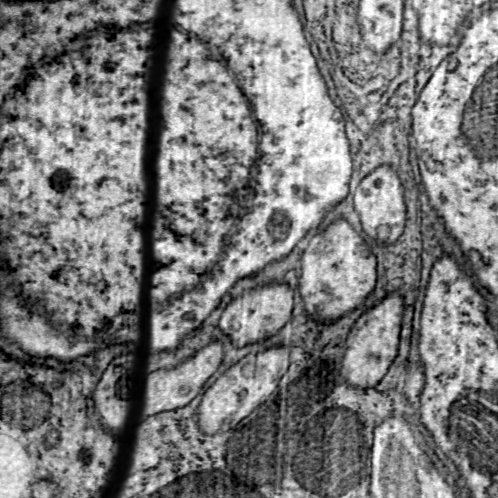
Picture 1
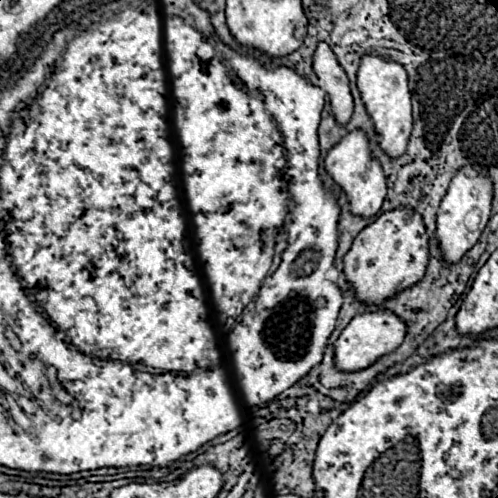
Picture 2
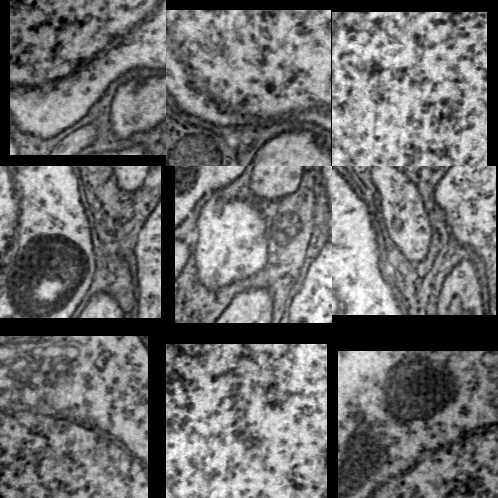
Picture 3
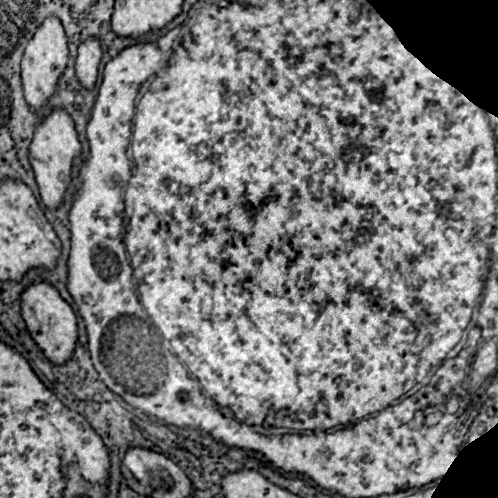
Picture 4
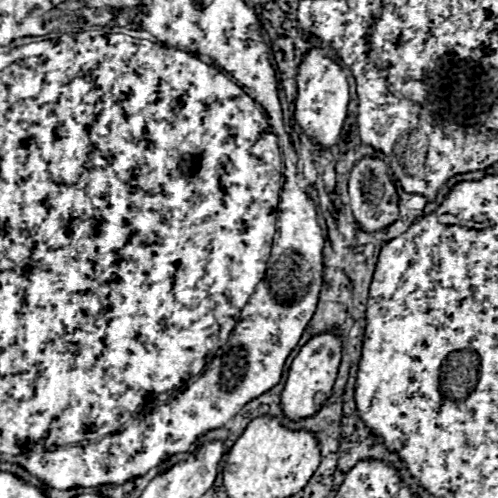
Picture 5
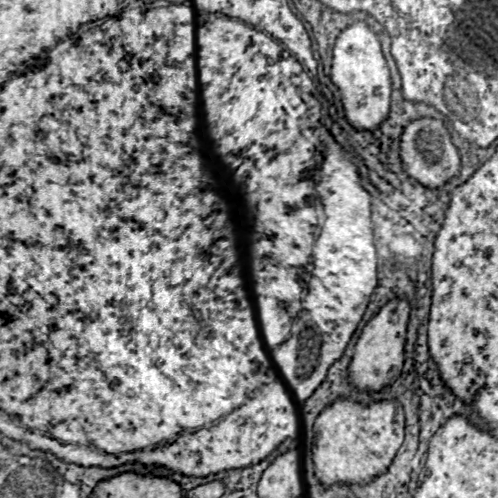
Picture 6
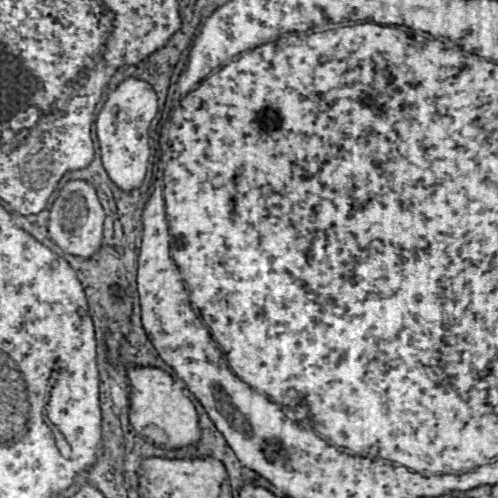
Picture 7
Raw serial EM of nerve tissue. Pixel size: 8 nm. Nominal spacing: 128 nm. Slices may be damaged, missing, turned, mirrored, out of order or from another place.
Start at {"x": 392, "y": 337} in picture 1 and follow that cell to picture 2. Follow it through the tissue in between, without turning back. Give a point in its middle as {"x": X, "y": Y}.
{"x": 465, "y": 210}

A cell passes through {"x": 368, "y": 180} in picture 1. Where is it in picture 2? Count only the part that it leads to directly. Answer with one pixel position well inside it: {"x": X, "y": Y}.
{"x": 373, "y": 336}

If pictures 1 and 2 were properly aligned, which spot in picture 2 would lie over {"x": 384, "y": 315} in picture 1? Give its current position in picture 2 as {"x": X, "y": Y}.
{"x": 441, "y": 273}

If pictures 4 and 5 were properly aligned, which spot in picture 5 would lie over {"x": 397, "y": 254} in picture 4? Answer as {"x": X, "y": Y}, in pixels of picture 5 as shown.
{"x": 46, "y": 136}

